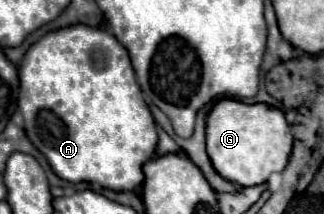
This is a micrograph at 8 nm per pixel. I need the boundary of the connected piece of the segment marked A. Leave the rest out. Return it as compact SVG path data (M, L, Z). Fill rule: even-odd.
M85 24L49 32L25 52L19 64L19 80L17 104L25 118L25 132L61 180L97 182L119 192L143 184L143 164L155 158L157 126L141 96L129 54L113 34Z

